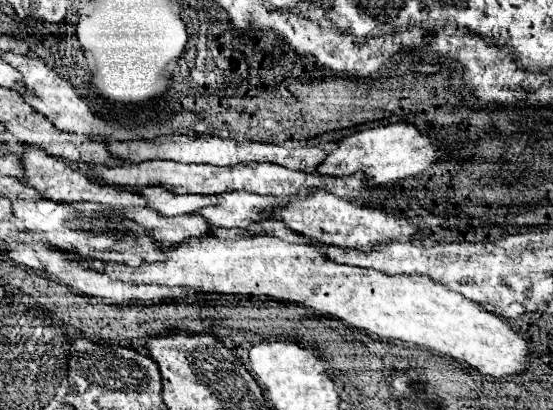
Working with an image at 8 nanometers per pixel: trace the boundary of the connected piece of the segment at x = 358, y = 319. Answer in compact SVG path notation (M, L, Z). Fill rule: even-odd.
M204 236L204 238L186 238L186 242L180 242L168 248L162 246L160 252L166 256L166 260L162 262L152 262L152 264L144 262L138 268L132 268L128 264L108 264L104 266L104 270L98 270L98 272L104 272L110 280L124 280L124 282L134 282L134 284L150 282L152 278L152 284L180 286L180 288L190 288L198 292L216 292L216 294L230 294L230 296L268 296L280 302L298 302L308 308L314 308L320 314L342 318L350 326L366 330L368 334L374 334L378 338L402 340L402 342L424 346L444 356L452 356L480 370L482 374L490 374L494 378L506 378L508 374L522 372L524 358L530 352L526 340L520 334L516 334L502 318L462 298L462 294L446 290L442 284L436 284L434 280L426 276L418 276L418 274L390 276L374 268L336 264L324 258L324 254L320 254L318 250L314 250L314 246L308 246L308 244L288 244L272 236L240 238L240 240L230 240L230 242Z

